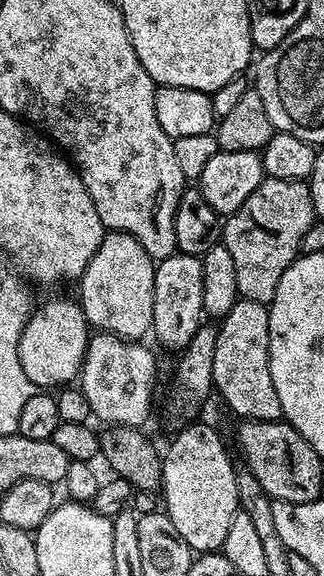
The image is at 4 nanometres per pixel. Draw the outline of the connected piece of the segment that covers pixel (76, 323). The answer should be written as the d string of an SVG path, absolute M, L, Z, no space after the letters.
M76 300L49 301L34 308L19 339L19 363L23 363L23 375L31 379L34 387L41 391L53 391L68 386L72 382L69 380L80 374L89 343L85 329L87 322Z

